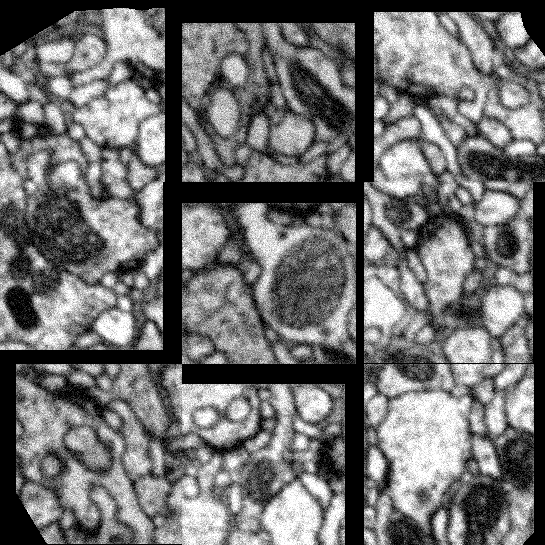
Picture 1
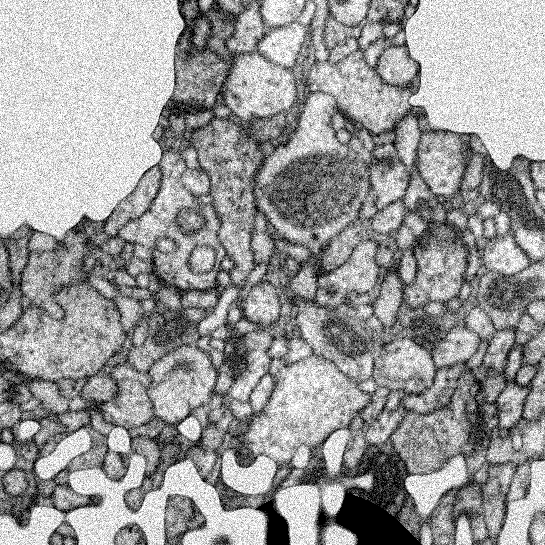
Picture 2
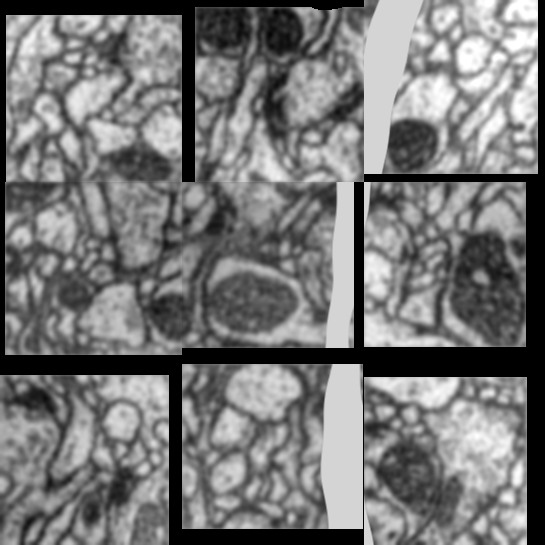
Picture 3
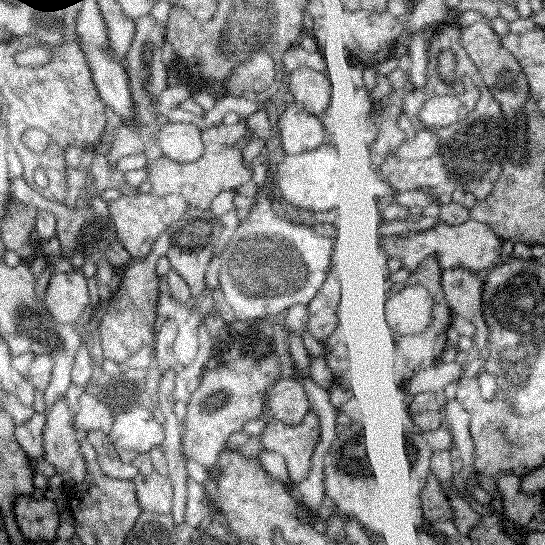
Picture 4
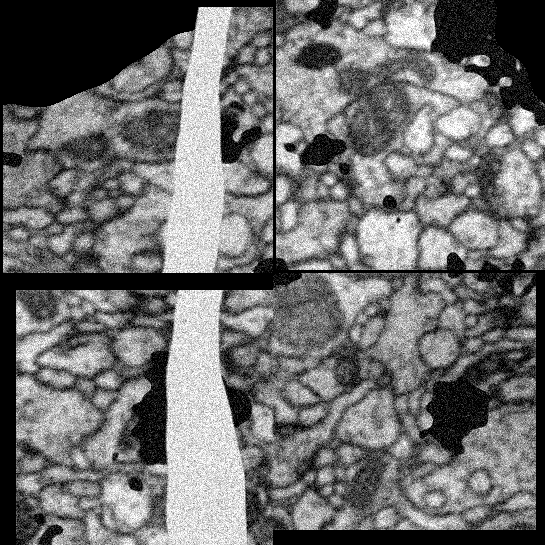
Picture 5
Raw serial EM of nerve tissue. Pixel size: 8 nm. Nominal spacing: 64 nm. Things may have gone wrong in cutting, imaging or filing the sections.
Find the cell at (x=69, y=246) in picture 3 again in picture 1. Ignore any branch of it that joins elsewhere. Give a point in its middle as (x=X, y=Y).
(x=498, y=208)

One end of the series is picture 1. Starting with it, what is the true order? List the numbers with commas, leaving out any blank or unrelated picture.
1, 2, 5, 4, 3

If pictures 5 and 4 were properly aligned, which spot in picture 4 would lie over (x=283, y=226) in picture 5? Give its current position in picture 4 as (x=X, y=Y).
(x=398, y=264)

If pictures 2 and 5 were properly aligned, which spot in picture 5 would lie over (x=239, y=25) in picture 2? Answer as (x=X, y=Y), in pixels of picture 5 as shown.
(x=442, y=195)

